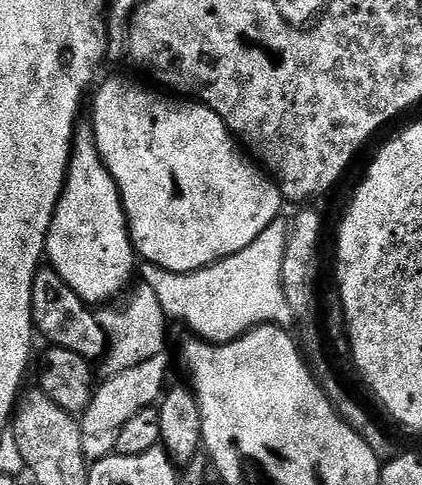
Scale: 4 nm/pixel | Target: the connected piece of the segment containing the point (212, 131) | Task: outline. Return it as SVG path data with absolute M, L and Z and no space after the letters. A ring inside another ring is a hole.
M105 79L101 88L93 95L93 120L91 126L93 136L97 142L97 152L101 155L105 168L111 173L111 177L117 182L117 189L121 194L121 204L125 206L125 222L129 229L129 237L133 240L134 252L144 262L154 263L164 271L198 271L209 267L212 263L218 263L220 259L231 257L239 253L239 249L247 249L267 225L271 225L282 214L283 200L277 184L269 178L268 174L242 148L239 146L233 132L227 129L227 125L215 114L210 107L206 107L200 101L177 101L172 103L164 94L156 90L148 91L145 87L136 87L125 79Z

